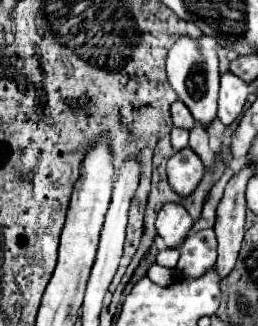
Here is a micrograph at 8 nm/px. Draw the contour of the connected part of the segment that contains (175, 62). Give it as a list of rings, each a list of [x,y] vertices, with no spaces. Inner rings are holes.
[[[181,35],[171,47],[167,57],[167,79],[177,97],[187,105],[193,119],[203,127],[209,127],[217,117],[217,93],[219,93],[219,59],[215,51],[201,51],[199,43],[187,35]]]

